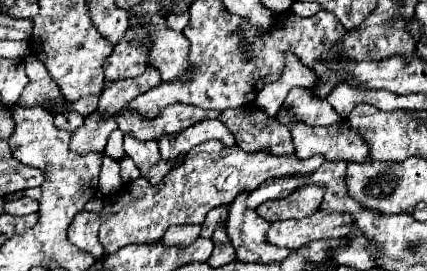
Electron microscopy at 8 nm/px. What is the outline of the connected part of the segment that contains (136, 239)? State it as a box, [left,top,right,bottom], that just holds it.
[99,141,325,255]

